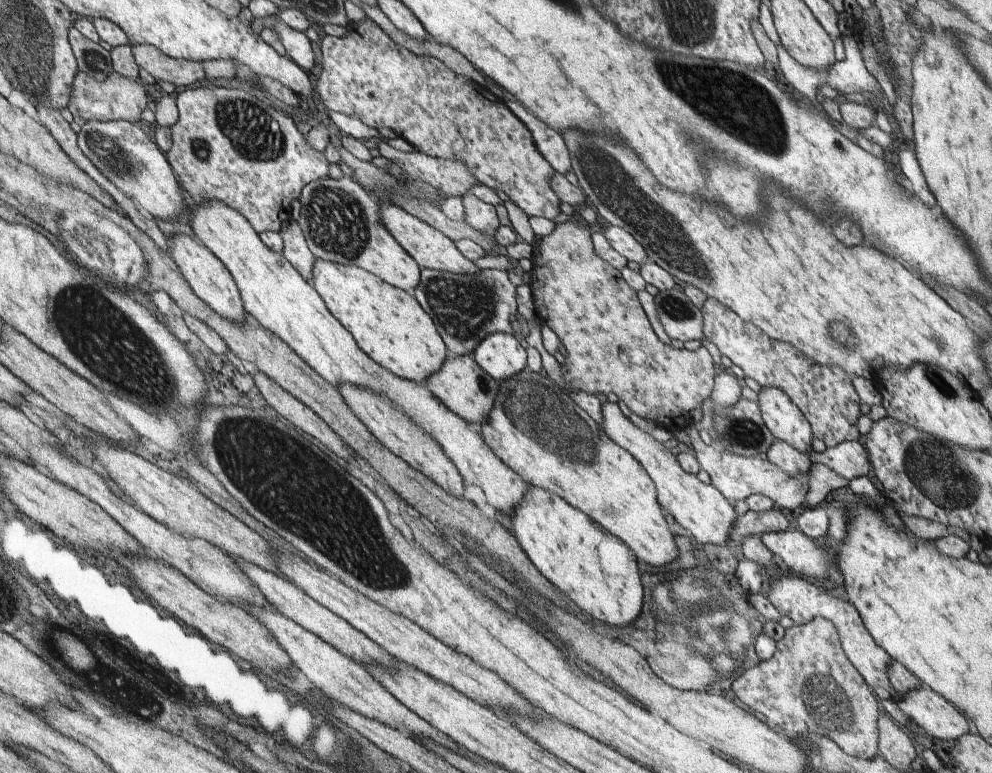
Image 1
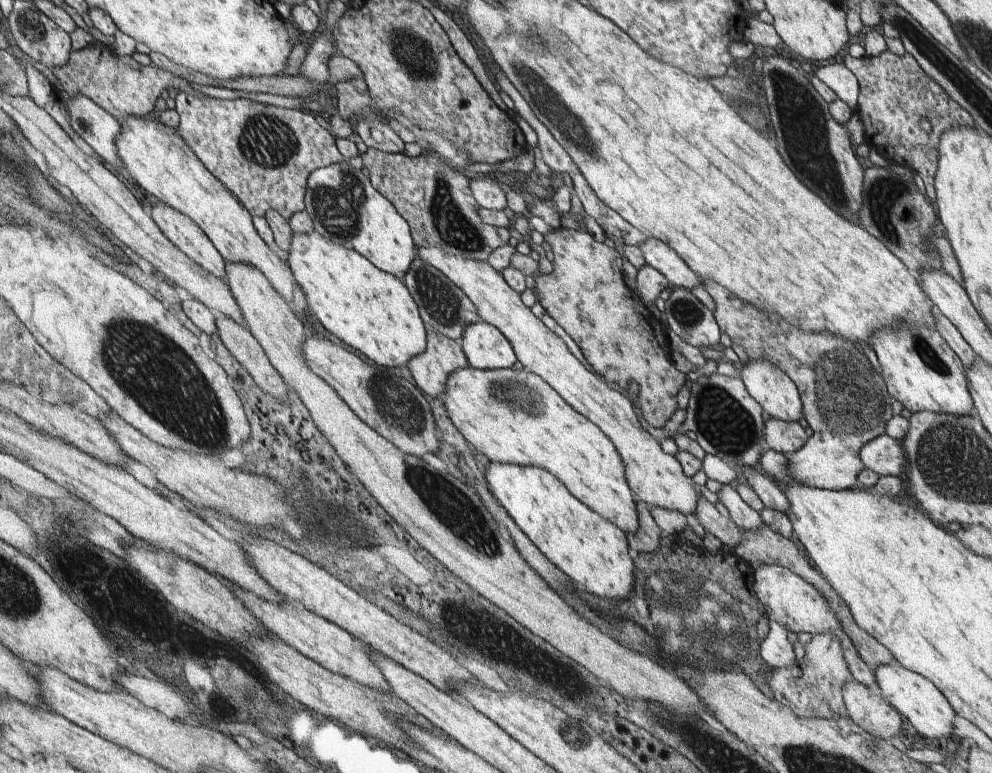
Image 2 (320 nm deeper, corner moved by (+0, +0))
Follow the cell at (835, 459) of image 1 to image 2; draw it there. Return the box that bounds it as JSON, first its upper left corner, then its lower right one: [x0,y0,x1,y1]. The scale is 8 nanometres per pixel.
[860,434,908,476]

